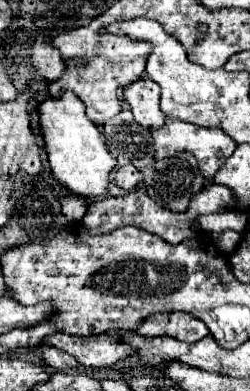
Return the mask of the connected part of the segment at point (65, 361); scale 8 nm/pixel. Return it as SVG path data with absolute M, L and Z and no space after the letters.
M46 346L44 352L42 352L42 358L44 358L44 362L46 362L48 366L52 366L52 368L56 368L56 370L66 370L66 368L78 366L78 362L76 362L76 358L74 358L72 354L60 352L60 350L54 348L54 346Z

